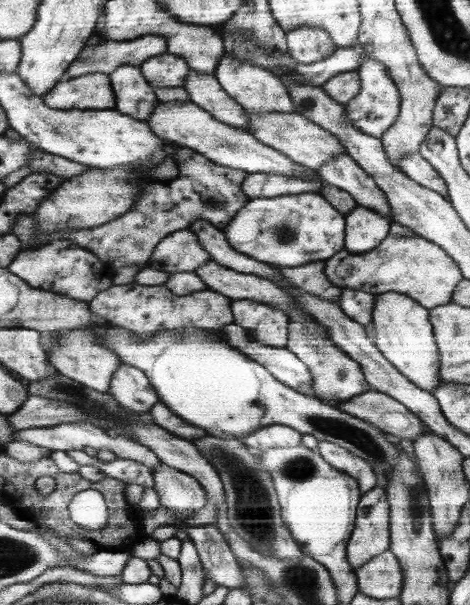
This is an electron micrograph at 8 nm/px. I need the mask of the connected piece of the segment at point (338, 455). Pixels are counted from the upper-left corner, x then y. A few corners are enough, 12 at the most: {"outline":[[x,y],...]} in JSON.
{"outline":[[322,440],[319,454],[331,467],[359,480],[365,494],[380,484],[372,466]]}

